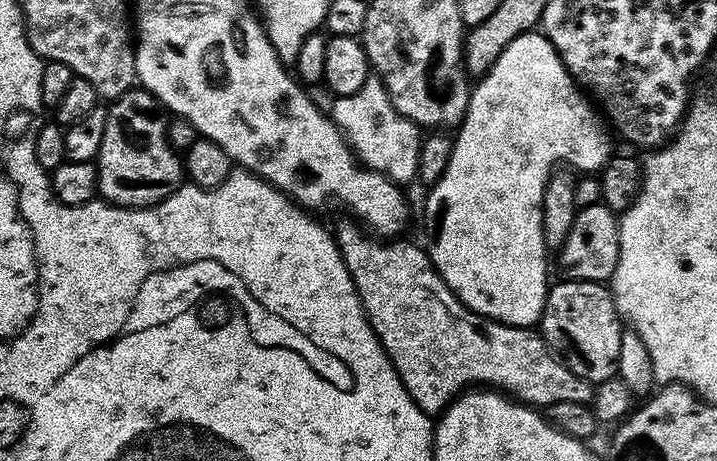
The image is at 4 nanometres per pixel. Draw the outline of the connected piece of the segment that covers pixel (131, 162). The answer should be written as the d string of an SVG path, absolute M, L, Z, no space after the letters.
M134 86L107 105L106 131L102 137L102 150L98 150L95 166L98 170L98 196L109 204L119 204L125 208L147 208L161 204L177 192L185 183L186 173L181 157L168 141L168 120L165 109L143 88Z

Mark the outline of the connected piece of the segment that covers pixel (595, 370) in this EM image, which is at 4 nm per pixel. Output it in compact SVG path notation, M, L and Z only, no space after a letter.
M557 279L548 289L544 312L540 315L538 331L544 343L578 378L589 380L593 386L616 376L618 342L622 331L620 312L612 297L612 289L599 280Z

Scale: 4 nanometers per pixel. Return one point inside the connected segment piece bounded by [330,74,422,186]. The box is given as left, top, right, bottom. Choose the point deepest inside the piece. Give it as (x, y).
(381, 138)

